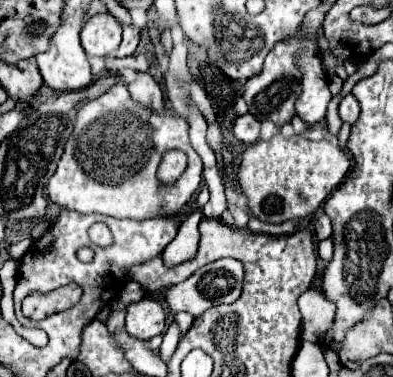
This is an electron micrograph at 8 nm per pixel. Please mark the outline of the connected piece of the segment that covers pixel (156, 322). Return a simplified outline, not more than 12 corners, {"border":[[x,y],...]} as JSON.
{"border":[[153,299],[127,305],[125,329],[149,341],[165,331],[165,311]]}

